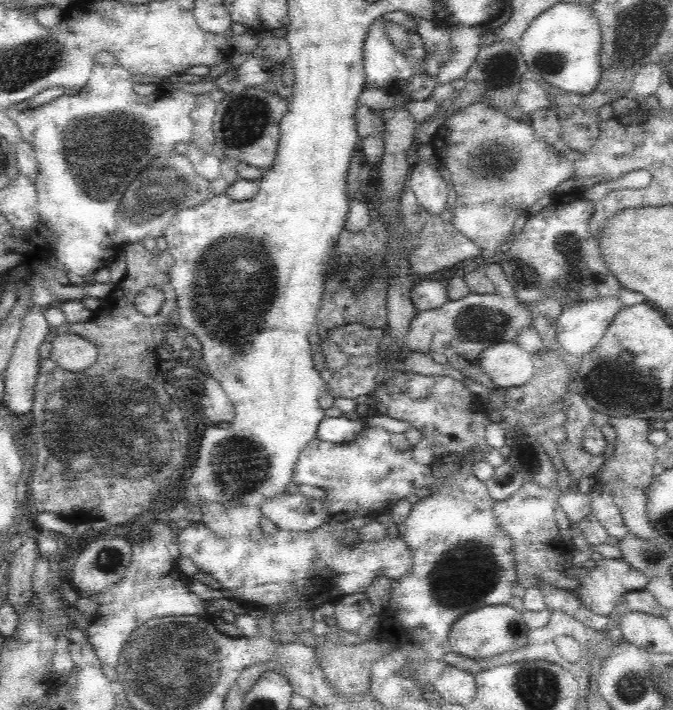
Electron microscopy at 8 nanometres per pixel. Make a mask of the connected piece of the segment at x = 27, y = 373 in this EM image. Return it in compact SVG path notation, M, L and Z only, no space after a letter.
M32 306L28 310L28 314L24 316L22 320L22 326L20 326L20 336L16 340L16 346L12 350L12 356L10 356L10 362L6 366L6 370L2 372L4 374L4 384L6 384L6 396L2 400L2 406L8 408L8 412L18 418L20 414L26 414L26 412L32 412L32 406L34 406L34 388L36 388L36 380L38 380L38 368L40 368L40 348L42 348L42 342L44 338L52 332L52 326L48 324L46 316L44 316L44 308L36 308Z

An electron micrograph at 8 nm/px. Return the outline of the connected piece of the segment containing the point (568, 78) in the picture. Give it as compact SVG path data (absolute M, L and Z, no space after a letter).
M554 4L544 14L532 20L518 46L522 52L522 60L528 66L528 76L534 76L540 82L548 82L548 86L554 86L564 94L586 96L600 84L602 30L596 14L586 4Z

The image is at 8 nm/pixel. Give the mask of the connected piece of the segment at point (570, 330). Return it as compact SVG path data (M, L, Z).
M620 294L616 296L594 296L590 300L582 300L582 302L576 302L568 308L562 310L558 322L556 322L556 334L558 334L558 342L560 342L560 348L568 354L574 354L574 356L584 356L588 354L604 336L606 328L610 326L610 322L614 320L614 316L624 308L624 304L620 302Z

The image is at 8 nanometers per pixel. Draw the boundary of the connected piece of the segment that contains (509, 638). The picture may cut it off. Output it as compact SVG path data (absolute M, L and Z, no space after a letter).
M502 604L502 606L484 606L478 608L474 612L464 614L458 622L454 622L448 640L446 640L446 650L448 652L456 652L460 656L466 658L476 658L480 660L488 660L494 656L504 656L512 650L524 648L524 644L528 644L528 626L524 624L522 612L514 610L512 604Z

